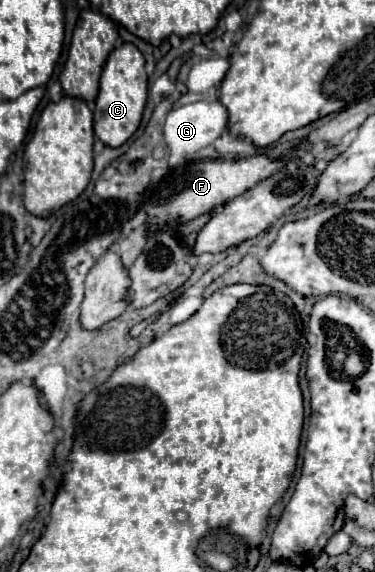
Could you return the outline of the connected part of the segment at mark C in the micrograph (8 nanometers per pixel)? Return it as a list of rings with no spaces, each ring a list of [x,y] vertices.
[[[134,44],[114,48],[104,64],[94,110],[94,134],[108,148],[120,148],[140,128],[142,112],[148,102],[148,74],[144,66],[146,62]]]

